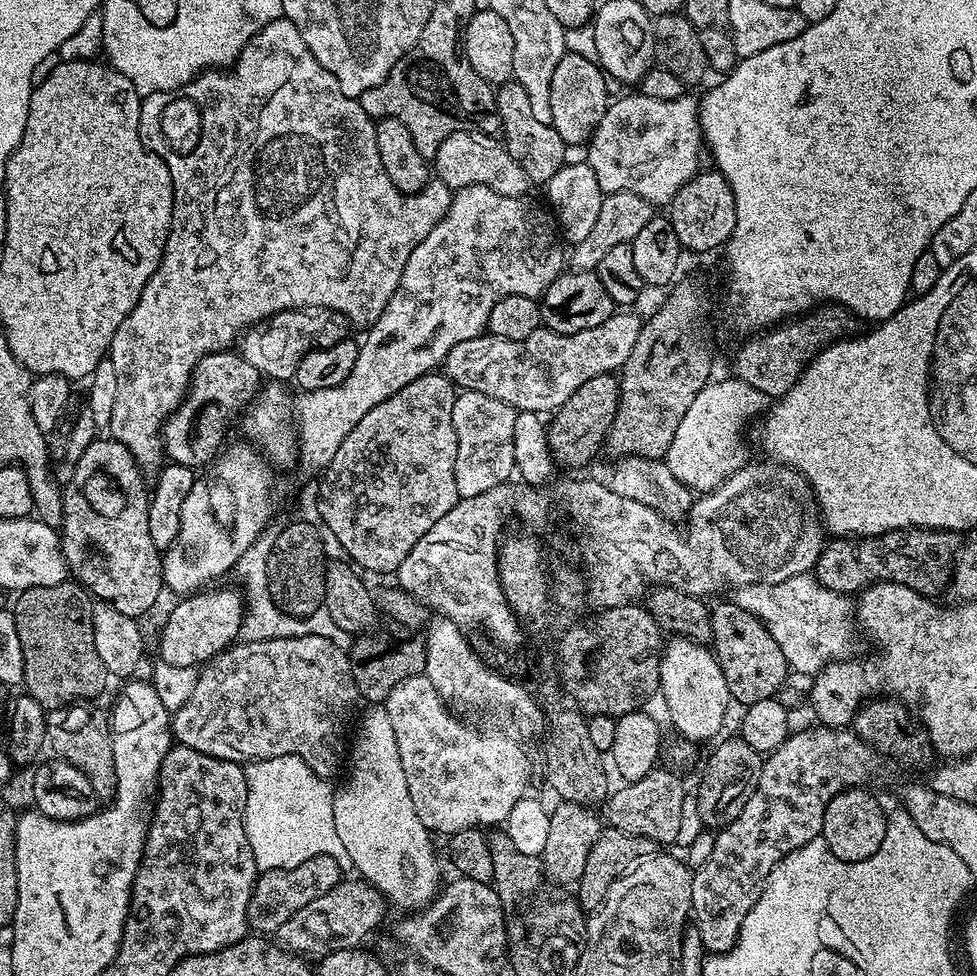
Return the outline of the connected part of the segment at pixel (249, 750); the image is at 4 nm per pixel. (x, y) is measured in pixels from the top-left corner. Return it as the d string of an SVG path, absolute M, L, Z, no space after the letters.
M322 636L274 638L268 641L250 641L248 643L240 642L235 647L229 646L223 652L218 653L211 663L197 675L193 694L190 695L186 704L176 710L171 717L172 735L179 743L190 746L190 750L198 750L202 754L213 756L219 760L251 762L253 760L269 760L279 756L297 756L306 762L306 766L310 766L310 770L314 770L314 774L332 778L332 775L339 768L341 771L342 765L346 760L344 723L348 720L348 711L351 710L352 703L357 703L357 700L358 693L356 691L356 683L352 677L352 661L349 653L339 649L334 642L328 641Z

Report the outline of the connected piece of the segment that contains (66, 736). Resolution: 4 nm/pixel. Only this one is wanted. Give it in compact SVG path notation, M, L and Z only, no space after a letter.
M92 702L67 704L64 708L54 708L47 713L47 747L52 747L57 757L70 766L78 766L82 774L96 791L96 799L100 802L111 801L116 794L116 771L114 770L114 742L112 741L112 725L107 711L104 712Z

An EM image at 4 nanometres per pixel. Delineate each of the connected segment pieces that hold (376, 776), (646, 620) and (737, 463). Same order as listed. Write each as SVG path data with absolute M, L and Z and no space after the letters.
M382 706L365 707L360 716L360 725L356 728L356 737L350 740L350 755L346 760L348 777L344 785L332 797L334 806L334 830L346 846L350 864L357 868L359 875L384 895L389 905L404 910L425 908L435 900L441 887L440 860L436 857L436 848L432 845L433 833L422 826L422 818L410 802L410 789L406 787L406 774L402 770L402 758L398 758L398 738L394 738L394 726L390 723L390 714Z
M637 602L617 608L604 608L597 611L592 621L582 622L582 644L580 654L582 658L590 660L586 662L586 674L582 674L582 680L578 682L578 690L574 684L574 690L569 690L567 695L571 703L578 707L584 704L581 712L588 716L615 716L630 714L633 706L640 706L644 696L640 693L640 684L648 692L655 693L660 687L660 653L662 651L662 639L660 631L662 625L648 612L643 603Z
M735 378L718 380L698 390L698 398L694 398L690 410L686 410L682 422L678 422L678 431L666 457L670 474L696 494L709 493L745 467L744 423L765 411L766 397L754 386Z

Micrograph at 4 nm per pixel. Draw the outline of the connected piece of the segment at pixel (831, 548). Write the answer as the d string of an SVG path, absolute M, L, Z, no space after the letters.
M899 528L893 532L883 532L880 536L871 538L832 538L820 550L816 560L814 575L826 590L856 594L869 587L873 582L892 580L896 584L909 584L917 592L927 593L928 588L936 588L939 584L947 585L953 570L953 560L958 549L957 533L943 528Z

